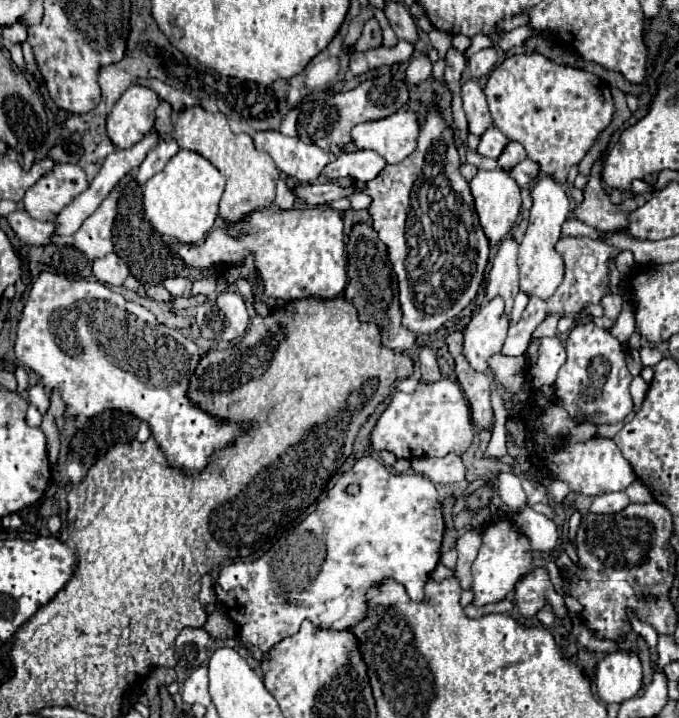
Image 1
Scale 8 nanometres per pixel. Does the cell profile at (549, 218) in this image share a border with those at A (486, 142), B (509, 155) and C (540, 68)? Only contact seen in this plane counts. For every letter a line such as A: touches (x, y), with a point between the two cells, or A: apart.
A: apart
B: apart
C: touches (552, 177)

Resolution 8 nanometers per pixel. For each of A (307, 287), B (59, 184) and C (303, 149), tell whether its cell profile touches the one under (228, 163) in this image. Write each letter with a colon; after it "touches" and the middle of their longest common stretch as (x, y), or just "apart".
A: touches (251, 213)
B: apart
C: touches (268, 155)

